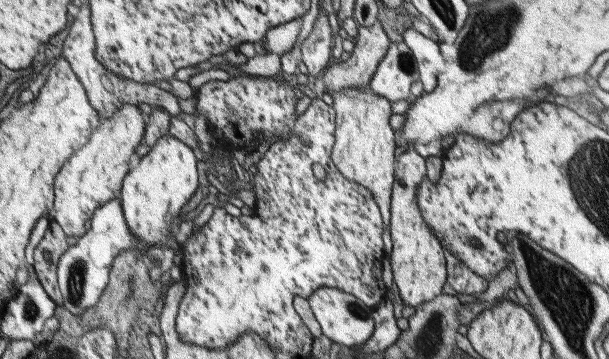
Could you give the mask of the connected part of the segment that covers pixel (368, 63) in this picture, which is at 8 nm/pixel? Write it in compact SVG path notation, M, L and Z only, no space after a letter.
M376 20L372 27L359 25L354 43L348 62L333 65L322 72L319 84L327 88L327 97L332 96L332 92L340 92L349 86L367 88L392 42L381 22Z

